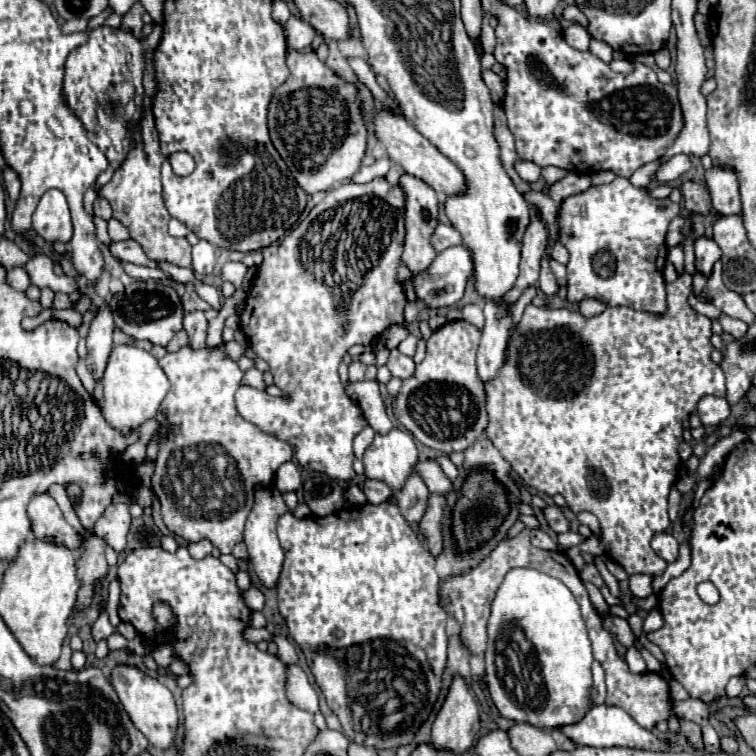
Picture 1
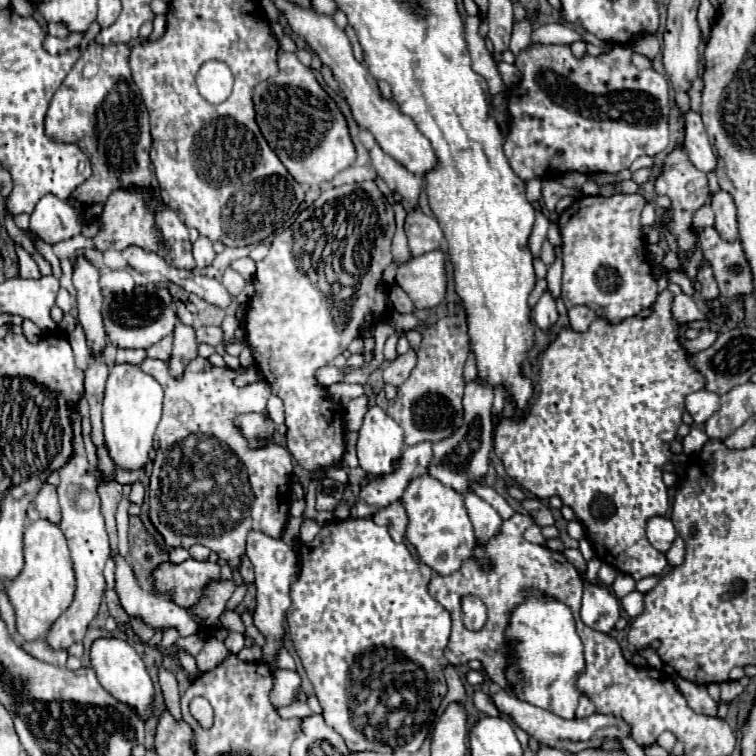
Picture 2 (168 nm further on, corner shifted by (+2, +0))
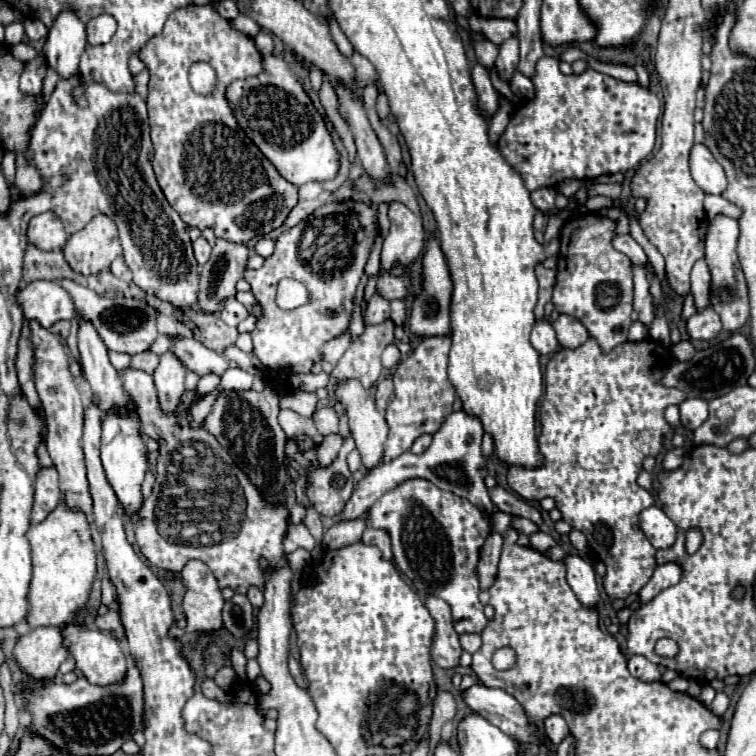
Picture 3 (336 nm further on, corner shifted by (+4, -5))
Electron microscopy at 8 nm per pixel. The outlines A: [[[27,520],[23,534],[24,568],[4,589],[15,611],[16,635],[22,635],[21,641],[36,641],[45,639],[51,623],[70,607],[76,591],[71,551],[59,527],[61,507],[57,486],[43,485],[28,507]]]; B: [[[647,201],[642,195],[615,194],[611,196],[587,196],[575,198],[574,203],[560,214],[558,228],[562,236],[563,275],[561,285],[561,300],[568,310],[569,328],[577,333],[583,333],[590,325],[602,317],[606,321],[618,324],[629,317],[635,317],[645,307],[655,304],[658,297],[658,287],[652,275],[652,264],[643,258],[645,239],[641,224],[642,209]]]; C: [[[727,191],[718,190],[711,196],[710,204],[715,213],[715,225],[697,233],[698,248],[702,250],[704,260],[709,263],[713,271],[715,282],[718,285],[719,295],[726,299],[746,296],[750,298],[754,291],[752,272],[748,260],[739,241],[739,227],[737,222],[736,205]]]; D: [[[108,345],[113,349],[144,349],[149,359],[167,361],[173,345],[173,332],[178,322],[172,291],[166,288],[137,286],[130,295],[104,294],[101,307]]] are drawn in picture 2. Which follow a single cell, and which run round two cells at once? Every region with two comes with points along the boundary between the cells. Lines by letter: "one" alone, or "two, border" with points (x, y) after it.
A: two, border (28, 522), (39, 518), (48, 518), (58, 524)
B: two, border (568, 310), (572, 306), (583, 304), (588, 306), (597, 316)
C: two, border (714, 226), (713, 228), (726, 241), (738, 240)
D: two, border (172, 336), (166, 335), (146, 349)

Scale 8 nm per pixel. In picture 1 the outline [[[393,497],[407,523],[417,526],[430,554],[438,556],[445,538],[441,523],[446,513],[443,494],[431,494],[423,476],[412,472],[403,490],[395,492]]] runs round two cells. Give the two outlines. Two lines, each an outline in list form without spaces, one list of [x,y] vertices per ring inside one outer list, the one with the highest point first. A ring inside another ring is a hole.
[[[412,472],[407,483],[404,484],[403,490],[395,492],[393,497],[407,523],[418,526],[428,509],[430,495],[431,491],[429,491],[423,476],[419,472]]]
[[[431,494],[428,498],[428,509],[424,518],[419,522],[417,529],[424,539],[425,546],[429,549],[432,556],[438,556],[443,547],[442,520],[445,509],[445,497],[443,494]]]

